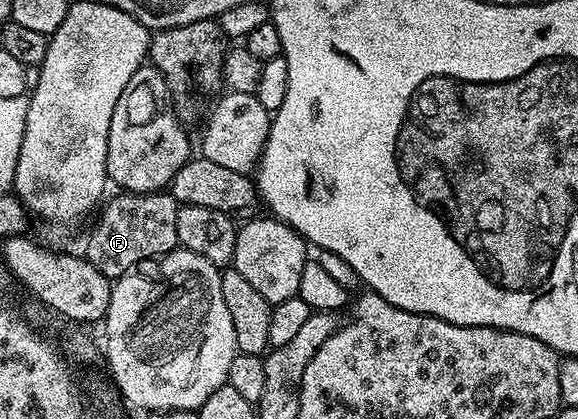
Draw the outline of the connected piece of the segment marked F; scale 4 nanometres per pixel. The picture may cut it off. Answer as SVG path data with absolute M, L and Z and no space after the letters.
M122 191L114 200L106 199L100 209L101 217L85 240L83 255L104 276L124 276L144 260L156 261L178 247L175 230L175 214L179 207L177 200L168 191L138 192Z

